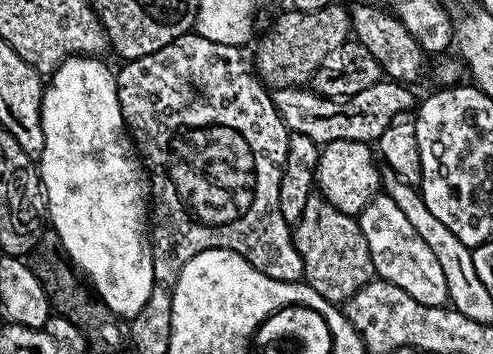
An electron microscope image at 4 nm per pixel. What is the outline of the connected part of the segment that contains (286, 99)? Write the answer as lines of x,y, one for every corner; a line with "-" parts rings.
383,80
372,84
372,88
364,88
364,92
356,92
351,98
325,98
323,94
315,94
313,89
288,86
273,91
274,107
278,115
286,123
286,129
303,134
312,141
325,144
332,140
356,140
373,143
396,120
401,119
416,106
414,94
409,85
393,80

